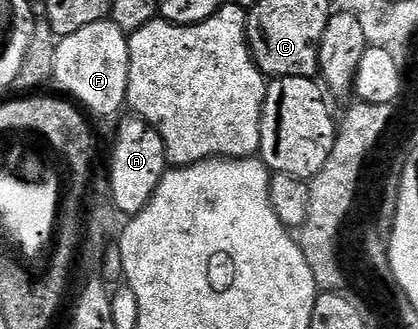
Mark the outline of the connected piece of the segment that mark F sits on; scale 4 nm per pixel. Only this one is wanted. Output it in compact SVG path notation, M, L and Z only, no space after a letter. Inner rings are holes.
M111 20L88 24L73 35L61 37L56 43L55 85L60 85L65 90L63 93L79 103L89 115L97 114L100 118L108 118L120 109L125 109L128 100L129 68L128 35Z

